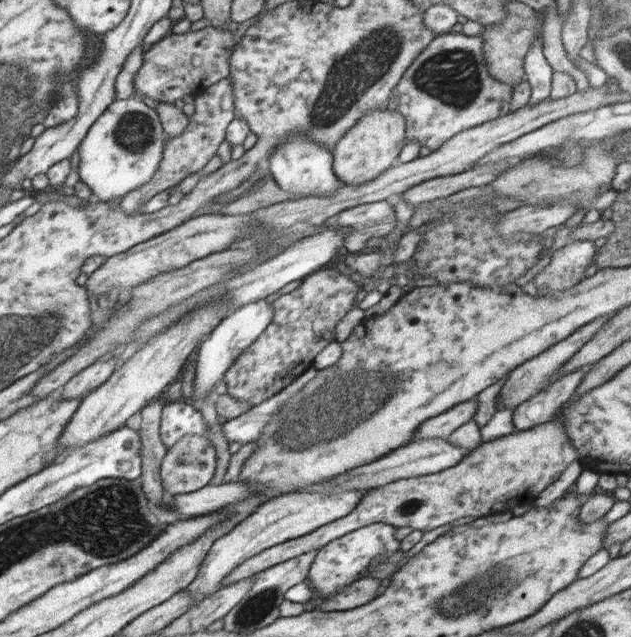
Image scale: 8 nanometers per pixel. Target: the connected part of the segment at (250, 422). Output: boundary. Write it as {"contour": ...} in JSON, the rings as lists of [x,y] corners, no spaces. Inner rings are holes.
{"contour":[[[311,367],[303,374],[297,377],[291,385],[285,387],[278,395],[275,395],[267,401],[263,401],[257,406],[253,406],[247,412],[241,414],[230,421],[227,420],[222,425],[227,444],[238,441],[239,443],[251,443],[257,441],[262,435],[262,429],[271,421],[271,418],[280,411],[285,404],[295,396],[295,393],[301,392],[309,381],[317,375],[317,369]]]}

